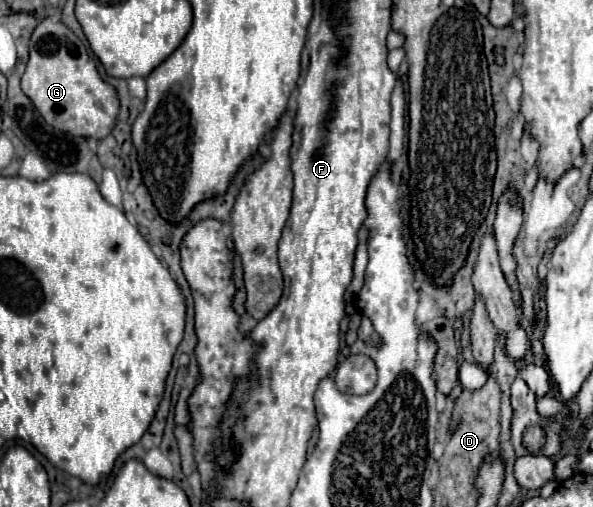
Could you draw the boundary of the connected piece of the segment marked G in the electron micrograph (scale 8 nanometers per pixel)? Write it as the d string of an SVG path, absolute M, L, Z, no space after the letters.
M45 18L33 30L21 90L35 104L49 126L71 136L103 140L111 134L119 120L121 104L117 90L101 78L97 64L87 54L83 42L63 22L55 22L51 18Z

